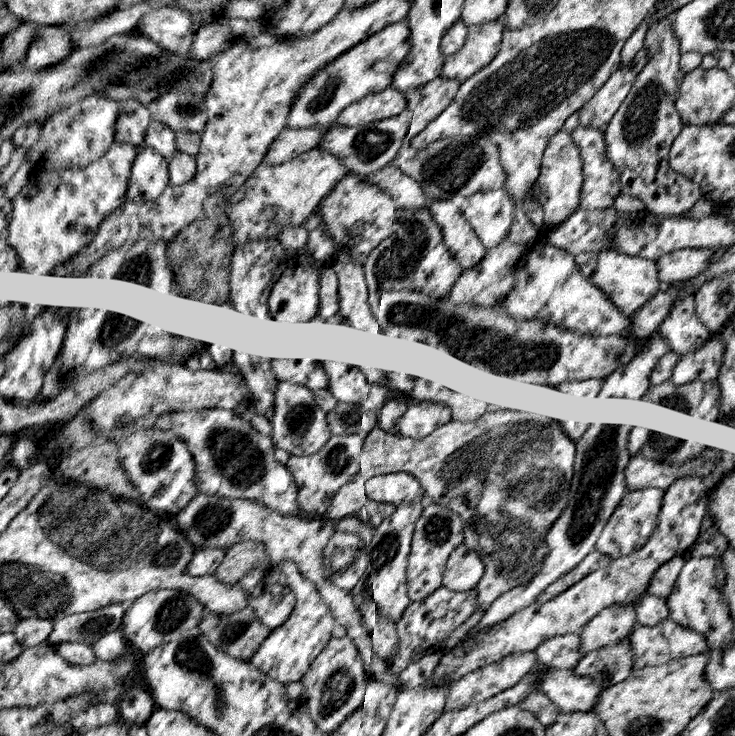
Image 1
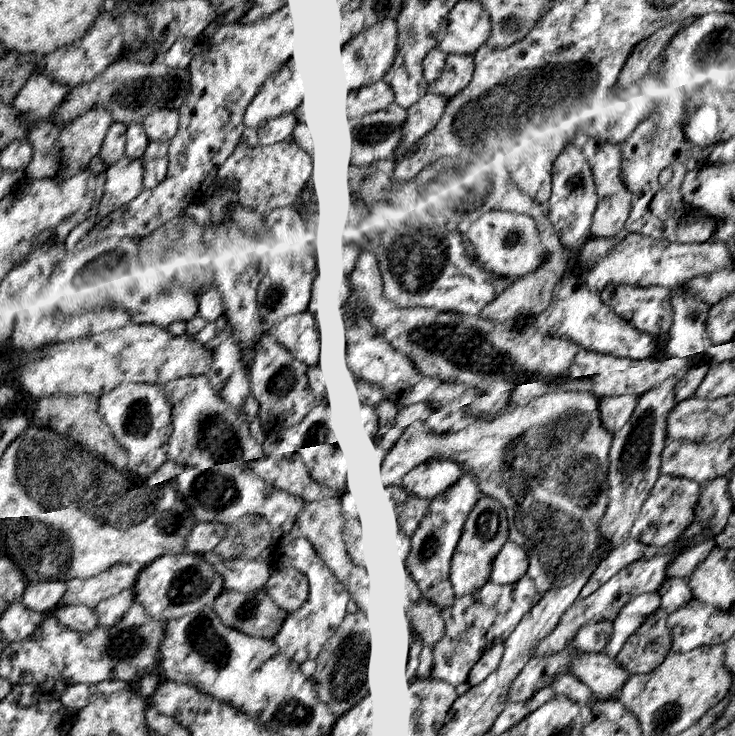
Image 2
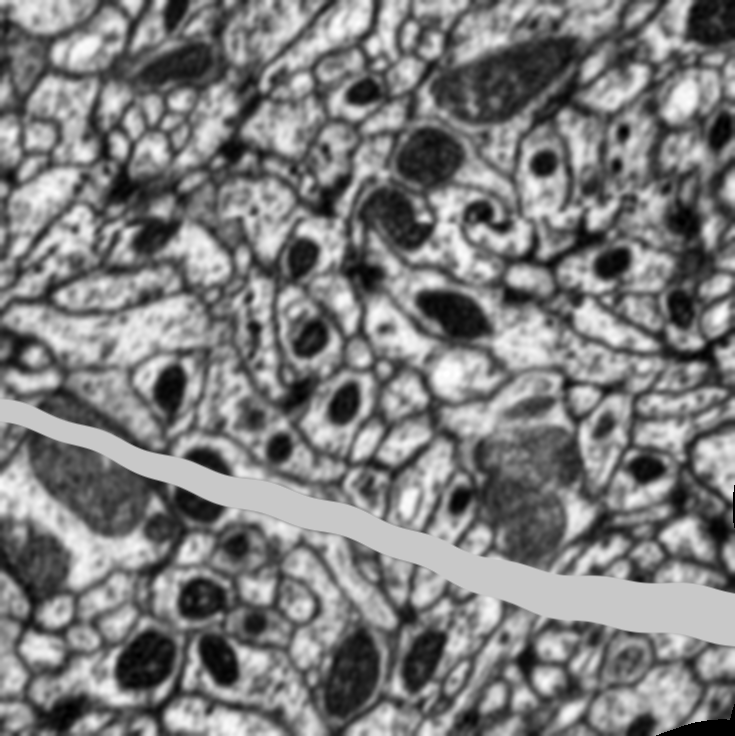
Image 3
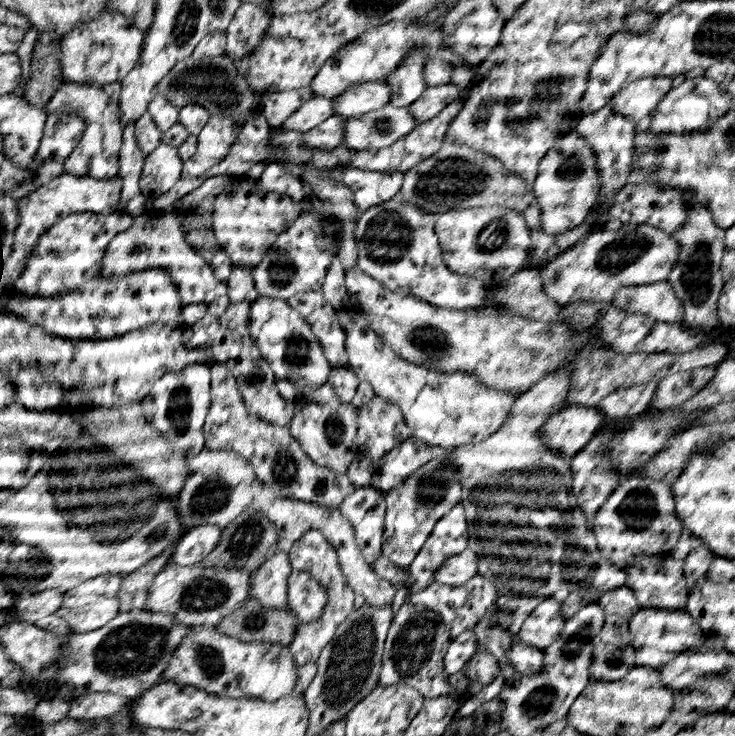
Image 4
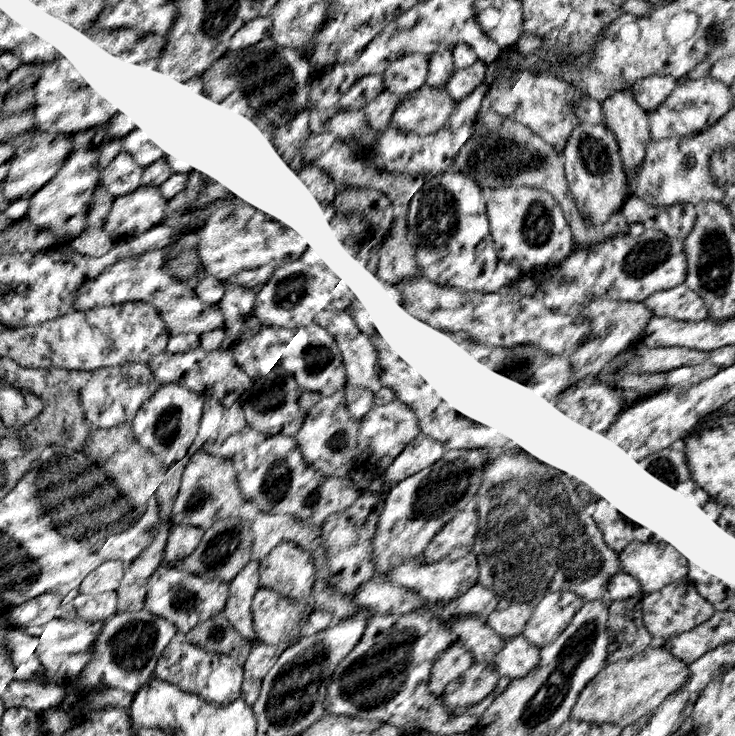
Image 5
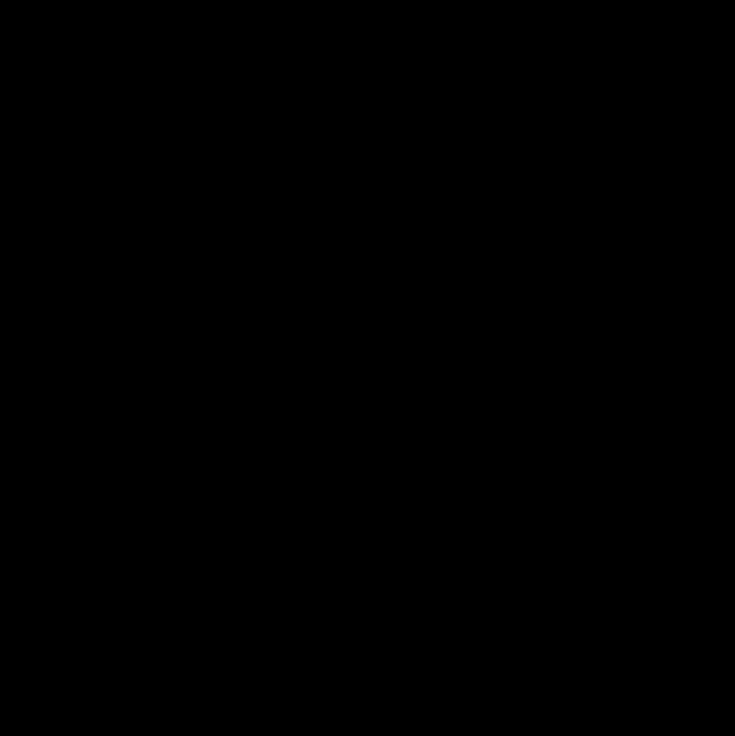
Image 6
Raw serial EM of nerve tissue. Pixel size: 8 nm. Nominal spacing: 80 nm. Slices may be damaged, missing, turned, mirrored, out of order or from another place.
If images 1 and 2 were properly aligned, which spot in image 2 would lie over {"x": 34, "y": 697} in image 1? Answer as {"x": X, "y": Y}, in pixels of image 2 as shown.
{"x": 41, "y": 669}

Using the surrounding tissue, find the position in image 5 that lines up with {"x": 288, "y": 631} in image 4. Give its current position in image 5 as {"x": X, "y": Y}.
{"x": 240, "y": 646}

